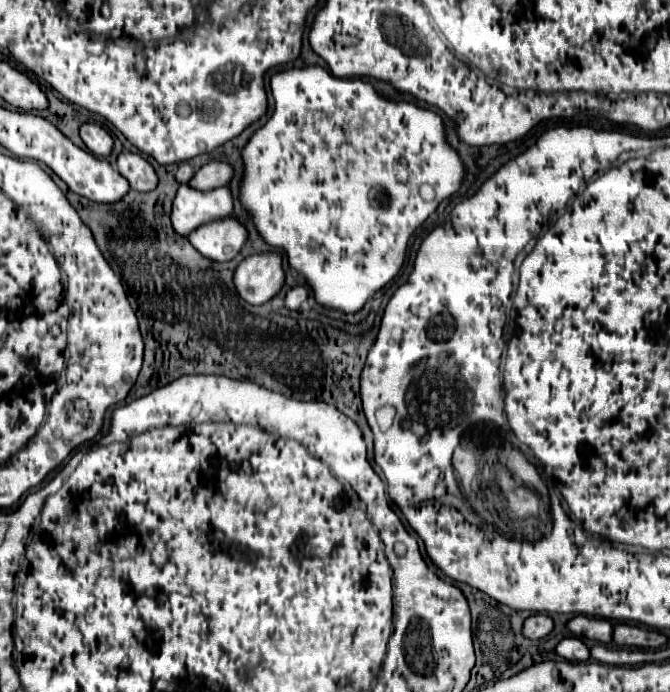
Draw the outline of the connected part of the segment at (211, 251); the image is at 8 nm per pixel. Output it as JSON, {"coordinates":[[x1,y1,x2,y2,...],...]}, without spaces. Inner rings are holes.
{"coordinates":[[227,216,221,220,211,220,201,224,189,234,189,242,207,258,227,262,233,260,243,244,247,242,247,226,235,218]]}

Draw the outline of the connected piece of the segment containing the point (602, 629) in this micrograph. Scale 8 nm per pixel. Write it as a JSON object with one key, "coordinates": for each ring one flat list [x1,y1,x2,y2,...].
{"coordinates":[[575,616,571,618,565,628,573,632,577,638,585,638,589,642,609,644,611,642,611,622,603,618,587,618,587,616]]}

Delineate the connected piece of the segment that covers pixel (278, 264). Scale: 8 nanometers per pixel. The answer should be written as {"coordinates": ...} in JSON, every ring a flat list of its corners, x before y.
{"coordinates":[[279,250,247,256,235,270,235,286,239,296,249,304,265,304,285,282,283,254]]}

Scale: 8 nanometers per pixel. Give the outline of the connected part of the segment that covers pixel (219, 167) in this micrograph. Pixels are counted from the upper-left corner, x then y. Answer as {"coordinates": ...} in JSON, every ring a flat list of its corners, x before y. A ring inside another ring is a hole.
{"coordinates":[[209,162,197,170,197,174,189,180,189,186,197,190,227,186,233,180,233,174,235,174,235,168,229,162]]}

